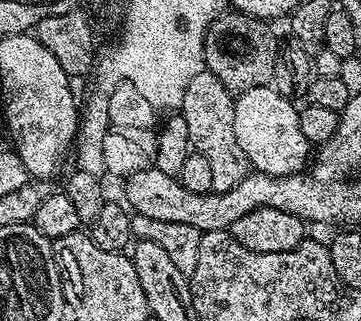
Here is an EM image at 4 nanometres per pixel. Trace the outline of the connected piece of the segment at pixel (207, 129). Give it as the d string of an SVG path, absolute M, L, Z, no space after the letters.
M207 69L198 73L198 77L186 85L186 97L182 97L178 114L186 121L188 141L193 151L200 151L206 161L210 161L210 170L214 176L213 191L229 191L234 185L250 174L250 164L246 153L238 146L238 137L234 137L234 105L233 92L214 73Z

